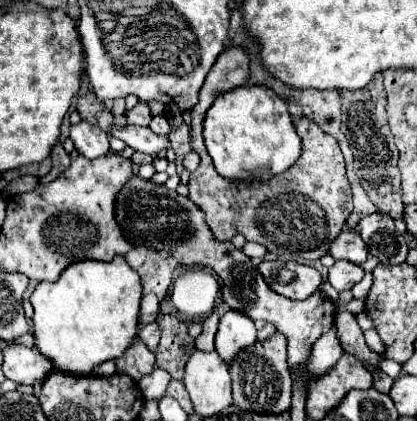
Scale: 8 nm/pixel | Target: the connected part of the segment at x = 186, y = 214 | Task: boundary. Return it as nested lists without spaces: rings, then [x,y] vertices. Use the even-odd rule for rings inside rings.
[[[139,175],[131,177],[117,197],[117,221],[127,241],[131,241],[135,247],[145,245],[157,251],[171,251],[183,265],[211,267],[223,281],[223,301],[229,309],[241,311],[253,321],[273,323],[275,329],[287,337],[287,363],[291,371],[309,361],[313,343],[323,333],[327,333],[335,321],[335,305],[321,291],[313,293],[305,301],[291,301],[271,291],[263,275],[259,275],[259,271],[253,267],[251,259],[243,251],[235,249],[229,241],[215,241],[211,229],[203,219],[203,211],[195,207],[195,203],[191,203],[187,197],[179,197],[175,191],[167,191],[165,185],[155,185],[147,179],[141,179]]]

